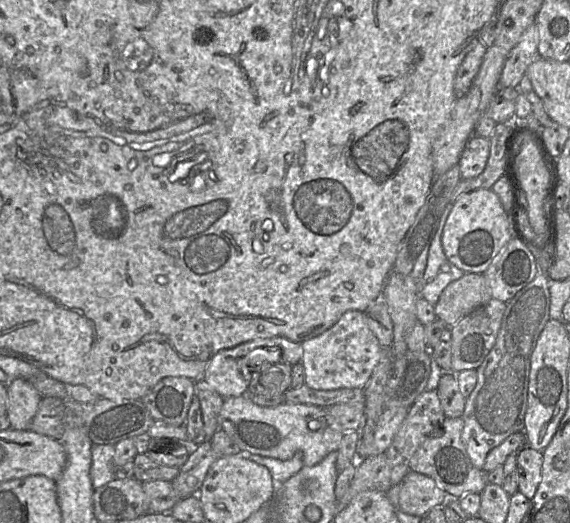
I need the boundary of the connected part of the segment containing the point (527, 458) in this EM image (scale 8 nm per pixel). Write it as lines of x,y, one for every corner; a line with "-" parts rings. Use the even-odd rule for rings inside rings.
529,446
517,453
518,491
531,500
542,479
543,454

